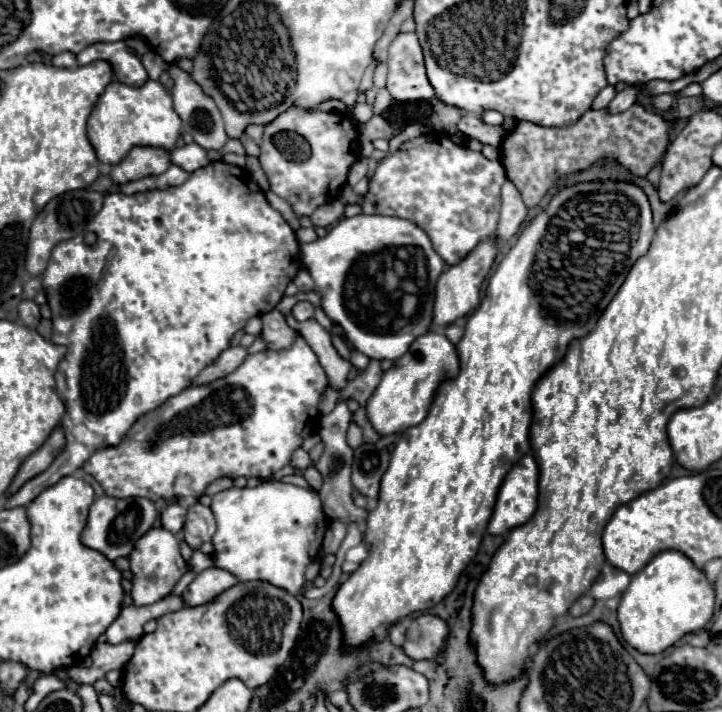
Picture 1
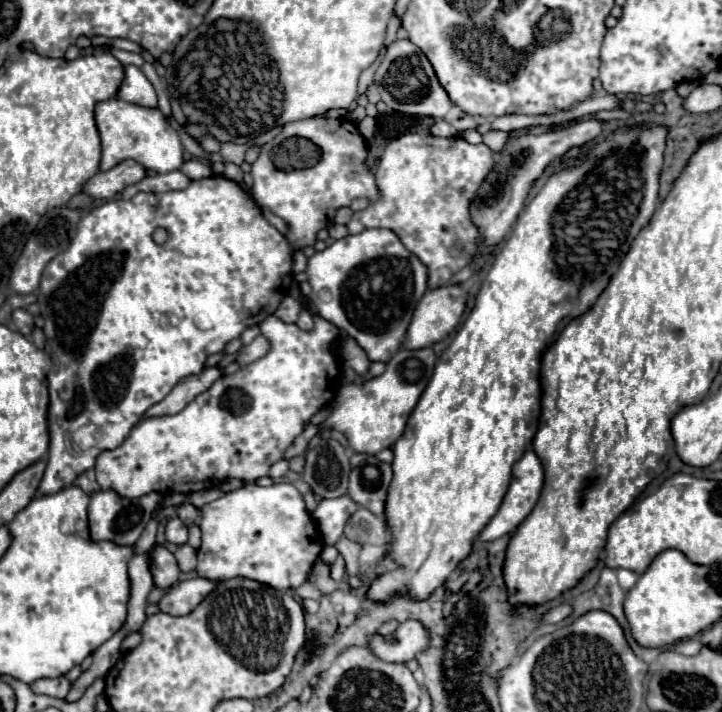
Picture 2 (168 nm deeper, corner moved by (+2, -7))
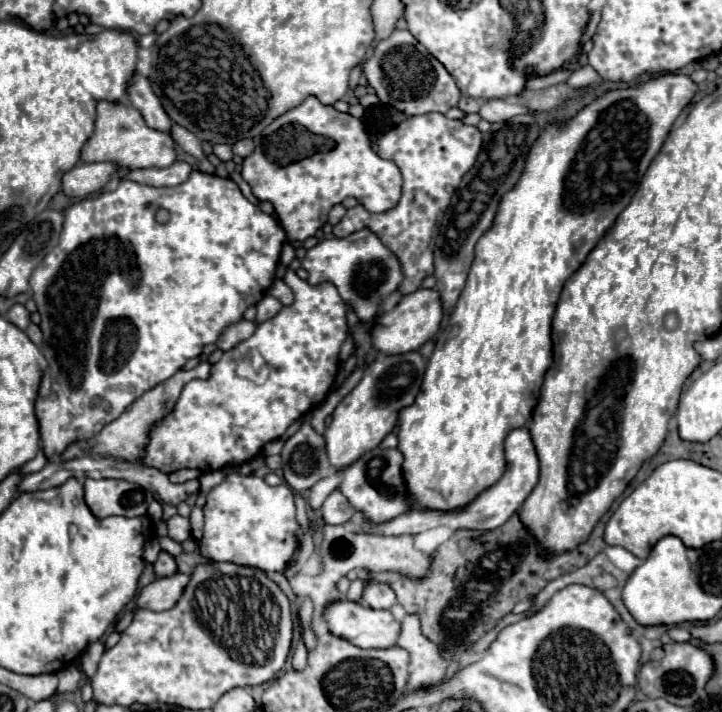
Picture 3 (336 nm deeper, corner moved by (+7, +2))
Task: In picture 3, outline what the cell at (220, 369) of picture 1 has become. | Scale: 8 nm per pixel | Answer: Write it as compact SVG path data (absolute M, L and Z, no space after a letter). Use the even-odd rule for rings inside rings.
M201 362L197 364L193 370L177 370L177 374L173 374L169 380L157 384L153 390L147 390L139 400L135 400L117 420L113 420L111 424L107 424L97 436L97 444L93 448L93 452L101 454L101 456L113 456L113 458L123 458L123 460L135 460L143 454L145 446L147 446L147 430L157 424L167 412L171 412L171 408L175 406L183 386L195 378L207 378L211 370L209 362Z

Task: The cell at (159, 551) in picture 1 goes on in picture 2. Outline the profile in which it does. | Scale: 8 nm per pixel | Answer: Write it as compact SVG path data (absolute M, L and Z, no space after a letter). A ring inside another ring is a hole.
M156 545L152 549L152 577L154 585L162 589L172 587L180 577L180 569L174 555L162 545Z

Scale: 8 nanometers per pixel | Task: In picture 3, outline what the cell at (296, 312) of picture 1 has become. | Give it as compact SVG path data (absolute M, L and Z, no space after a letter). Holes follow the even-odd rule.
M267 294L267 296L259 302L259 322L265 322L265 320L273 318L273 314L279 314L281 308L283 308L283 304L281 304L277 298L273 298L271 294Z

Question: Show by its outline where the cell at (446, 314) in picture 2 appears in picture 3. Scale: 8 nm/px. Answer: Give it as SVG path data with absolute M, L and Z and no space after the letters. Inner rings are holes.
M419 288L403 296L395 308L391 308L389 312L377 318L375 328L371 332L373 346L383 354L403 354L409 350L417 350L437 334L441 326L441 318L443 318L443 306L441 306L441 298L437 298L437 290Z

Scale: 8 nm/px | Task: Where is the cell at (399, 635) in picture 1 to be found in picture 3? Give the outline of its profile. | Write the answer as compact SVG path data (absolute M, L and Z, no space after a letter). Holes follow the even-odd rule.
M361 570L359 578L365 582L363 600L367 602L369 608L373 608L373 610L389 610L395 604L395 592L387 584L377 584L377 582L367 584L367 580L369 580L367 570Z

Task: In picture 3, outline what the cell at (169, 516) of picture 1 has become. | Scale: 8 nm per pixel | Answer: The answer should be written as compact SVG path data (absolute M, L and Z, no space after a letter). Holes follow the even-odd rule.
M179 514L171 516L167 520L167 528L169 528L169 536L177 542L183 542L187 538L191 538L191 524L189 524L189 518L183 518Z

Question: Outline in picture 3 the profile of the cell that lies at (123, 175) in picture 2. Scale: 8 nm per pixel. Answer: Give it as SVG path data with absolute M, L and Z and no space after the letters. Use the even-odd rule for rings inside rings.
M97 162L97 164L79 164L63 176L63 192L71 198L85 198L105 188L111 176L117 172L117 164L113 162Z

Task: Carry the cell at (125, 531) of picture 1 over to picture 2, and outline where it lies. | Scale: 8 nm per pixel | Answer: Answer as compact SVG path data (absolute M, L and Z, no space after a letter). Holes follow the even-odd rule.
M96 491L90 495L88 519L90 519L90 535L94 541L114 541L118 545L134 545L144 531L144 525L150 521L154 507L162 501L160 493L148 493L136 499L120 497L116 491Z

